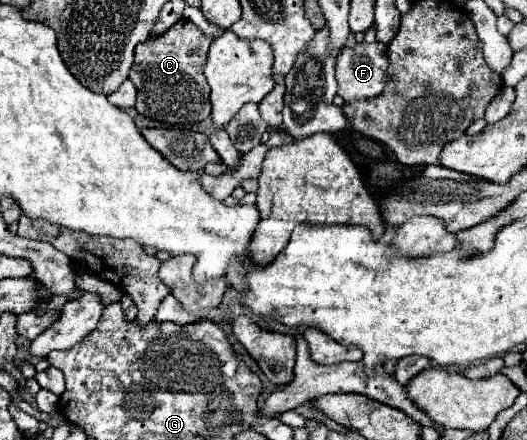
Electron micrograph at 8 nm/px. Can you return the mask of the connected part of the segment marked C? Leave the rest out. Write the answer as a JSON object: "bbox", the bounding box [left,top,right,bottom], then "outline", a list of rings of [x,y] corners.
{"bbox":[130,19,214,125],"outline":[[[182,19],[162,37],[140,43],[130,69],[130,81],[137,89],[136,111],[148,119],[170,125],[194,125],[204,121],[210,115],[210,87],[202,69],[212,41],[214,37],[204,35],[192,21]]]}

